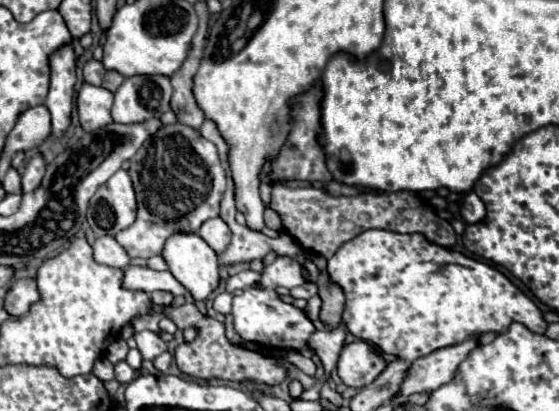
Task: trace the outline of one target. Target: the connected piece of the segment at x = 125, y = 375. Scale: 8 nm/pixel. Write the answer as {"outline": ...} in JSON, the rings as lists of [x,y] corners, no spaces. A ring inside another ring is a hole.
{"outline":[[[127,362],[115,364],[115,380],[117,380],[117,382],[129,384],[129,382],[133,380],[133,376],[135,376],[135,372],[133,372],[133,368],[131,368]]]}

